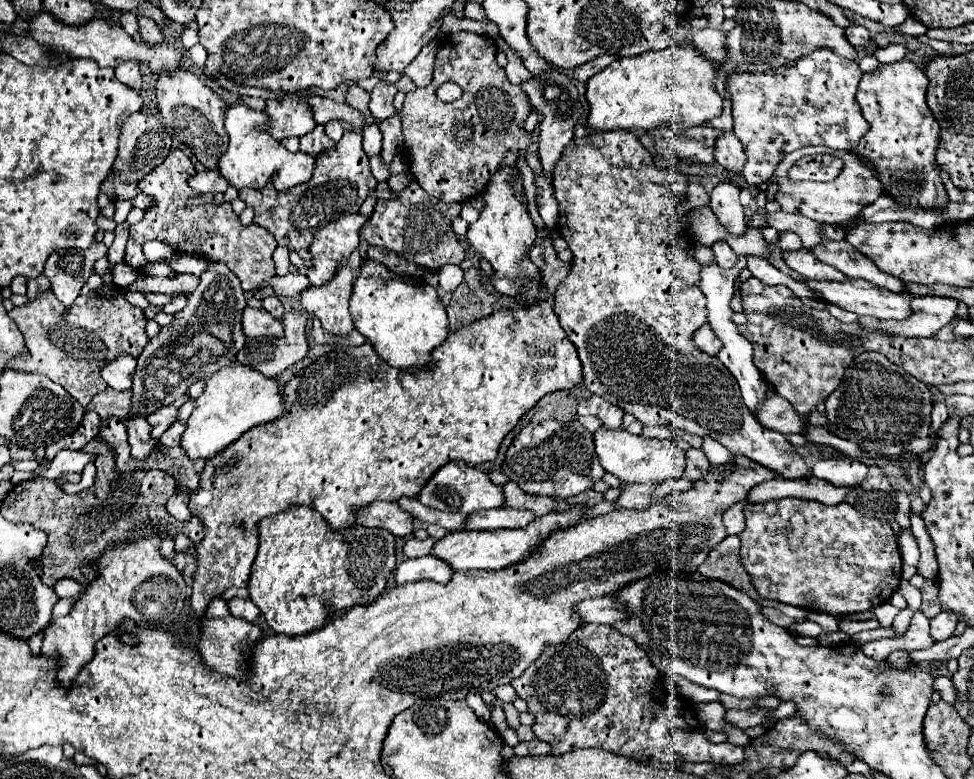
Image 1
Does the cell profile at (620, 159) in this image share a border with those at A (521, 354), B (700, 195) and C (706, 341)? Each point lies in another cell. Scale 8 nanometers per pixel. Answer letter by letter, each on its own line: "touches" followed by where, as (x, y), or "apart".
A: touches (569, 340)
B: touches (681, 203)
C: touches (695, 343)

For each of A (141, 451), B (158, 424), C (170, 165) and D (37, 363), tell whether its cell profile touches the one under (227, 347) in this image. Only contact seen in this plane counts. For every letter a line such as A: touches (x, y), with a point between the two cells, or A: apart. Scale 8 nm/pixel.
A: touches (137, 416)
B: touches (159, 408)
C: touches (231, 270)
D: touches (143, 348)

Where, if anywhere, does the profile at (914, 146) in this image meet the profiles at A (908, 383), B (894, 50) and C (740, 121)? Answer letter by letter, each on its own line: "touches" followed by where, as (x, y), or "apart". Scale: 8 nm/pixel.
A: apart
B: touches (893, 61)
C: touches (861, 112)

